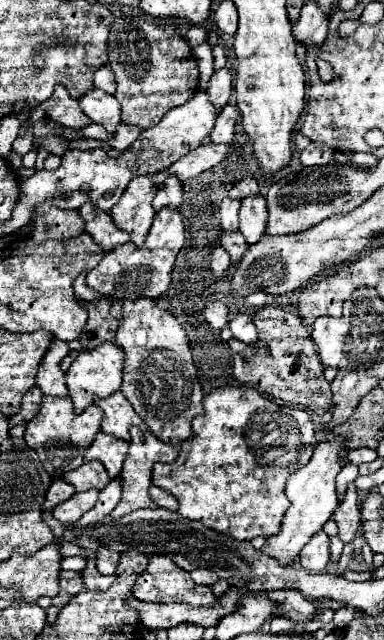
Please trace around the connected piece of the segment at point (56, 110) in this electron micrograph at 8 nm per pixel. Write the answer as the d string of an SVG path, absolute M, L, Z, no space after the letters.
M57 86L53 96L49 100L45 100L41 106L43 106L47 118L61 124L61 126L79 130L79 128L85 128L91 124L91 120L81 112L79 102L73 100L69 96L69 92L61 86Z

